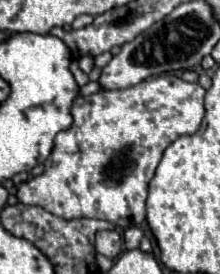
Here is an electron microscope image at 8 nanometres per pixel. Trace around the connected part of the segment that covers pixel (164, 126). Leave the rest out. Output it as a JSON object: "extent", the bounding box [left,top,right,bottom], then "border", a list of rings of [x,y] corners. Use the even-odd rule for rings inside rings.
{"extent":[18,74,204,229],"border":[[[160,74],[120,91],[98,91],[88,97],[76,97],[72,103],[72,125],[54,139],[52,153],[44,161],[44,173],[24,181],[18,187],[18,201],[38,205],[62,219],[92,217],[110,221],[122,229],[140,225],[146,219],[148,183],[160,163],[164,149],[180,135],[196,133],[204,117],[204,89],[188,83],[176,74]]]}

